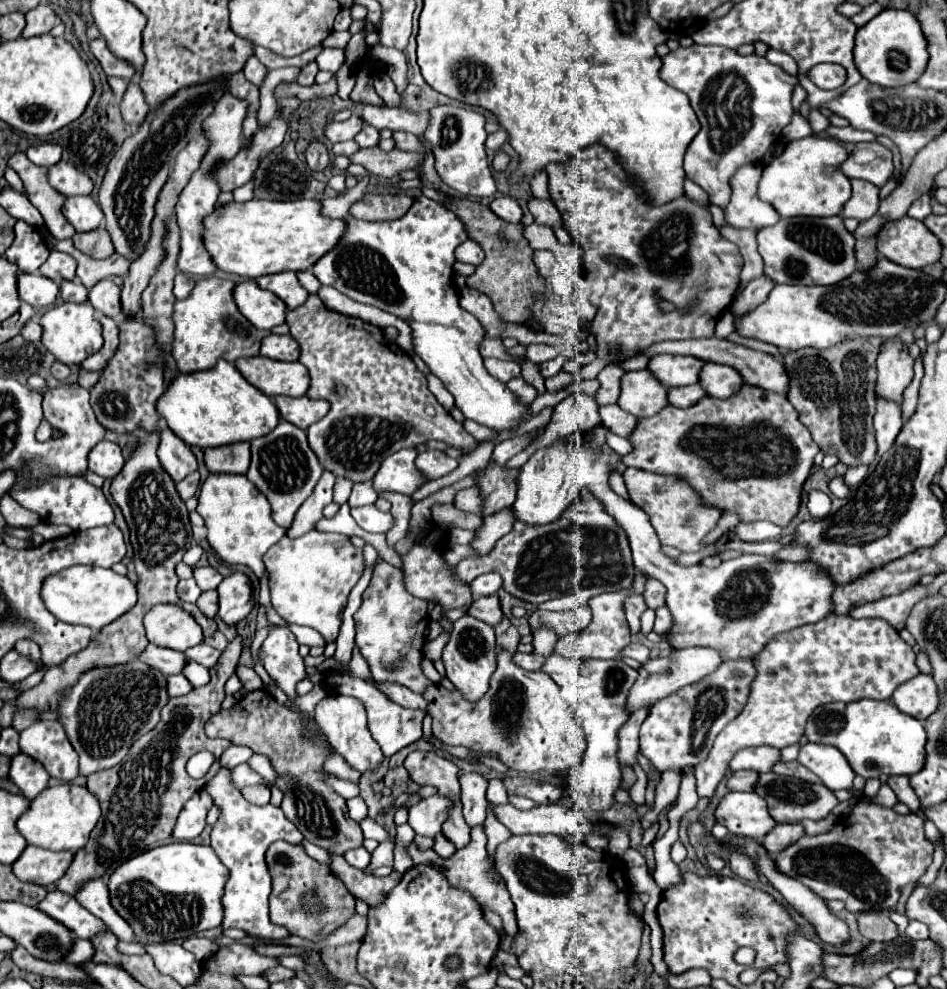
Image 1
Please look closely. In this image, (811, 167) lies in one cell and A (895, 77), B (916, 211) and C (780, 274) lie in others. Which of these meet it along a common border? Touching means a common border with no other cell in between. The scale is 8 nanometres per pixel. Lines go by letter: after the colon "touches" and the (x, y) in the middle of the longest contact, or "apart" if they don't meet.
A: apart
B: apart
C: touches (809, 217)

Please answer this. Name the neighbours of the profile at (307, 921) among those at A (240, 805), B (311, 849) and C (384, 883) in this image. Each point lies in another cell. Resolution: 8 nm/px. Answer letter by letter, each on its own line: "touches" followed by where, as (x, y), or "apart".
A: touches (270, 882)
B: touches (314, 858)
C: touches (343, 882)

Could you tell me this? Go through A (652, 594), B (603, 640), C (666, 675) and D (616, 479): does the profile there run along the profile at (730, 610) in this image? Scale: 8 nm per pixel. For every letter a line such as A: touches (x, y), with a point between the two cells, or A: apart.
A: touches (663, 586)
B: touches (643, 572)
C: touches (704, 645)
D: touches (617, 493)

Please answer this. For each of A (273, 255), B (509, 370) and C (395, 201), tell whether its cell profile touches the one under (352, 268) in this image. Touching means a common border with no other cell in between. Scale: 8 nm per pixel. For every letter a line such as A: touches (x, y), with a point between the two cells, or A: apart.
A: touches (340, 240)
B: touches (491, 374)
C: touches (375, 221)

